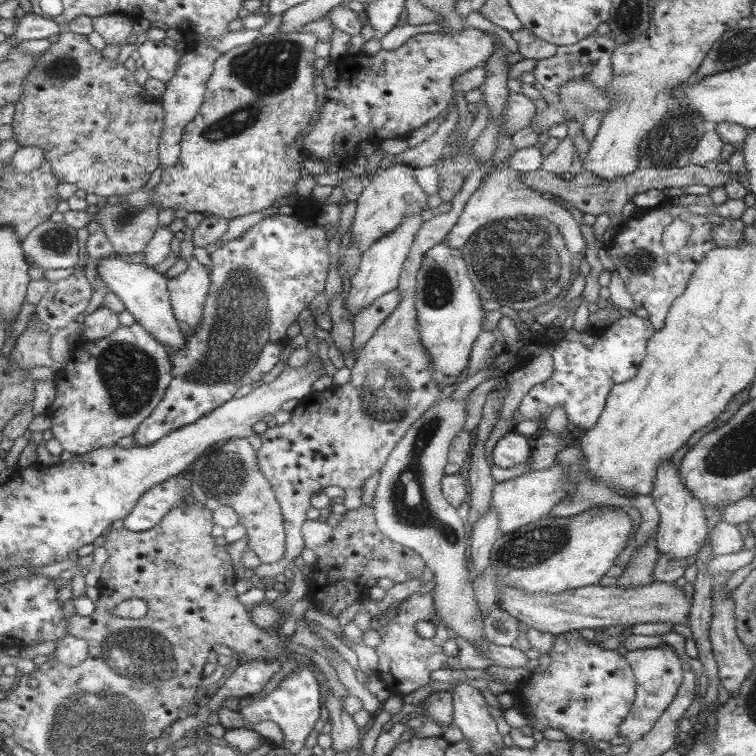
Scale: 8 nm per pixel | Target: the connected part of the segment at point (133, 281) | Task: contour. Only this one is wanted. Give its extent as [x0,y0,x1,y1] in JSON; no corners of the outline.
[96,256,187,350]

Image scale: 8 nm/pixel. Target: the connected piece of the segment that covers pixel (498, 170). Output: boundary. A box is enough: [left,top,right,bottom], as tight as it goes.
[445,134,586,255]

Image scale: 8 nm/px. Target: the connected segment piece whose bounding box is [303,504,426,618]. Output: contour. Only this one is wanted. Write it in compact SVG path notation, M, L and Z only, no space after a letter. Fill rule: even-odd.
M365 504L340 516L340 525L332 528L327 523L308 520L304 526L307 547L316 553L312 570L318 578L307 584L308 599L324 614L338 618L347 606L352 606L359 596L368 592L368 580L388 578L395 584L419 578L426 563L411 547L402 546L379 530L374 507Z

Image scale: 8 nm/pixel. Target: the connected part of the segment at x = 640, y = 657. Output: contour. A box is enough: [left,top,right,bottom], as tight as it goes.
[618,644,682,742]

